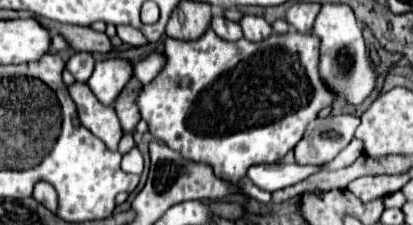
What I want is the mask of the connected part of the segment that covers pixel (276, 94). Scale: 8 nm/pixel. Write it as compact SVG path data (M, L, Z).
M208 29L206 35L196 41L174 41L168 37L164 41L164 55L164 69L150 85L138 91L136 105L140 115L148 123L154 137L164 141L170 149L178 151L186 159L214 165L214 173L224 181L236 183L238 177L244 177L252 165L276 163L282 159L302 139L306 125L316 119L318 111L334 101L334 95L318 77L318 37L312 33L274 33L260 43L250 43L246 39L230 43L222 41L212 29Z

